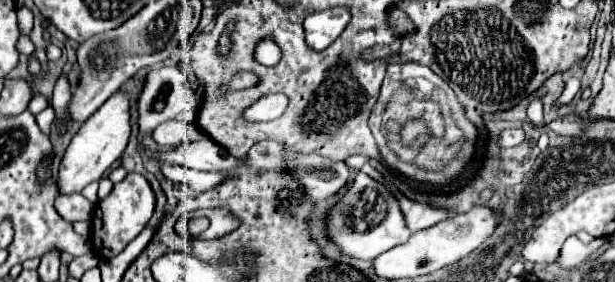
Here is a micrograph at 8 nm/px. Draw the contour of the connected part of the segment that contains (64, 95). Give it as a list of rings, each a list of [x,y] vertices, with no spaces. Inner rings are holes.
[[[60,75],[56,85],[54,85],[54,95],[52,95],[52,107],[58,115],[58,127],[60,127],[60,133],[64,131],[64,117],[66,117],[66,105],[70,103],[70,87],[68,87],[68,81],[66,81],[66,75]]]

